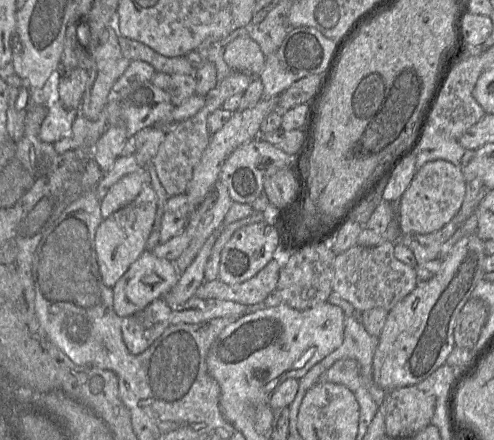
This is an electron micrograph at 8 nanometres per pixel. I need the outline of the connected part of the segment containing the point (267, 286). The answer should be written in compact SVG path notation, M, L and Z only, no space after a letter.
M279 250L277 256L252 278L234 285L226 284L219 278L204 281L195 296L203 299L233 301L246 306L263 306L264 300L277 285L282 265L283 256Z

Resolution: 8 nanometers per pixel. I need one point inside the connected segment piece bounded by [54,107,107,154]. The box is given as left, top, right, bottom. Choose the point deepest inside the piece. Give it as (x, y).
(85, 133)

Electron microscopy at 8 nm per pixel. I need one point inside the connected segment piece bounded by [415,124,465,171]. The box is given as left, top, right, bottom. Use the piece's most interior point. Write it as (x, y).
(434, 145)

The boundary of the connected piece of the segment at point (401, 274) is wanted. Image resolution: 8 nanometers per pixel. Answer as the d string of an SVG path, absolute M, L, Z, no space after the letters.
M385 240L374 247L357 244L341 254L337 254L334 260L333 292L350 302L357 312L364 312L372 308L383 308L390 311L419 283L415 268L398 260L394 255L394 248L394 242Z

